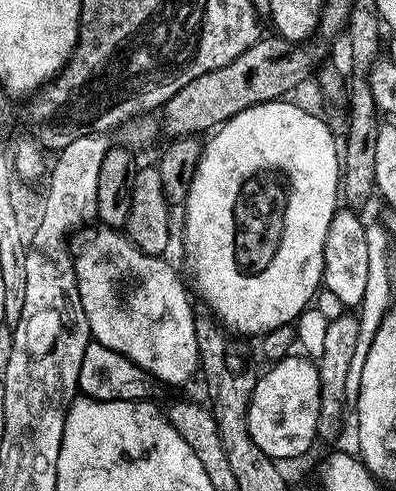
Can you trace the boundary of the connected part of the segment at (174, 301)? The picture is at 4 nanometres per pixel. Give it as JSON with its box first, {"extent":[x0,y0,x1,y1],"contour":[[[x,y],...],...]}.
{"extent":[74,227,201,385],"contour":[[[85,227],[75,234],[74,260],[76,282],[82,307],[86,311],[91,340],[110,347],[110,351],[118,351],[126,355],[126,359],[142,367],[147,371],[148,376],[157,382],[184,385],[195,373],[197,376],[201,364],[200,348],[196,338],[196,313],[194,308],[192,309],[193,298],[190,296],[185,278],[183,276],[180,278],[176,274],[175,267],[166,261],[167,259],[163,256],[144,254],[119,229]]]}

